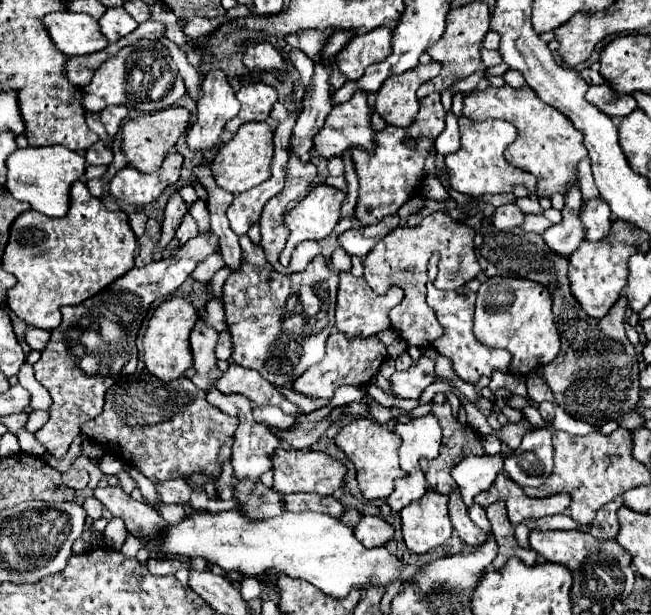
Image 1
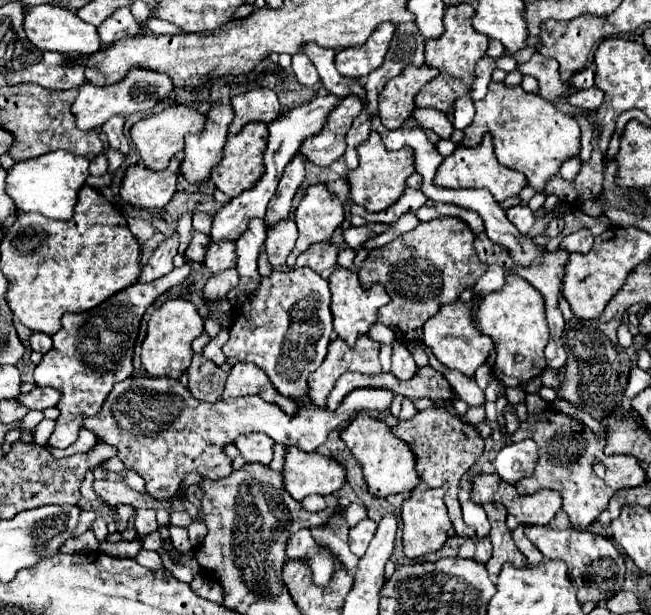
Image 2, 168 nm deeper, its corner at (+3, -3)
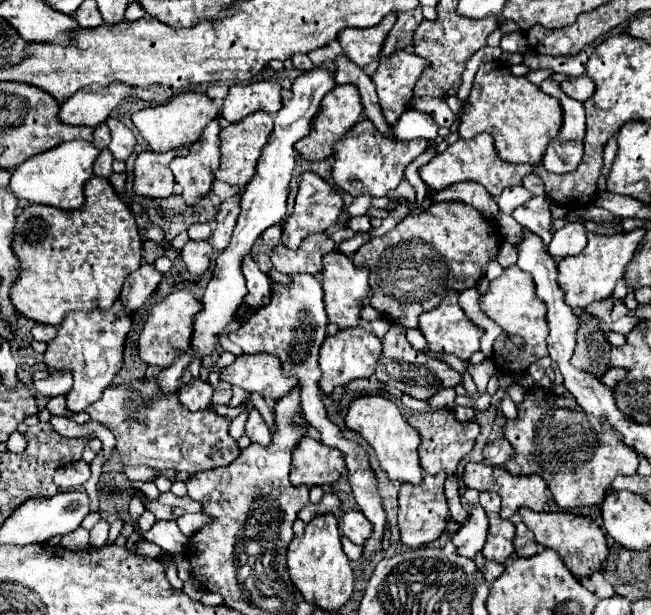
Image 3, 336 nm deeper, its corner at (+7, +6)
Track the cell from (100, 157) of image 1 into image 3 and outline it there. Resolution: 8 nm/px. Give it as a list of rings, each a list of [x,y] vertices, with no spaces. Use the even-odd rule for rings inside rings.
[[[104,149],[104,151],[98,155],[96,163],[94,163],[94,175],[108,179],[108,177],[114,173],[114,171],[112,171],[112,161],[114,161],[112,153],[110,153],[108,149]]]

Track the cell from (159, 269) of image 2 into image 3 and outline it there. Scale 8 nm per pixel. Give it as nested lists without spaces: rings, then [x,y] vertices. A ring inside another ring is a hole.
[[[142,265],[138,271],[134,271],[120,293],[120,299],[124,303],[124,309],[128,313],[128,317],[132,319],[134,313],[138,309],[142,309],[142,305],[146,303],[148,295],[158,287],[162,275],[154,269],[154,265]]]

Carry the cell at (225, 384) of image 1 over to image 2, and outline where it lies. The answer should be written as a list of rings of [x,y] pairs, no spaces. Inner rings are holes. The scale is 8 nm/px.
[[[234,364],[228,372],[228,380],[226,380],[226,386],[224,386],[222,400],[246,396],[246,394],[256,394],[262,400],[278,404],[284,412],[288,412],[288,416],[294,416],[296,410],[298,410],[298,404],[292,398],[280,396],[280,392],[276,392],[276,388],[268,380],[268,376],[258,366]]]

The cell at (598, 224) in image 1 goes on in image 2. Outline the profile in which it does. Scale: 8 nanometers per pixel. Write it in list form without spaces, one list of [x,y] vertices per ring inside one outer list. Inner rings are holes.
[[[582,228],[570,236],[566,236],[560,244],[560,248],[568,250],[568,252],[588,252],[592,250],[592,242],[594,242],[594,236],[588,228]]]

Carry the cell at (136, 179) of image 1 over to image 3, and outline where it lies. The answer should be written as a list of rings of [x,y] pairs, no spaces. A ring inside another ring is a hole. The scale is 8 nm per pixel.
[[[144,151],[136,157],[134,165],[134,191],[142,197],[170,197],[174,187],[174,177],[170,171],[170,161],[176,151],[152,153]]]

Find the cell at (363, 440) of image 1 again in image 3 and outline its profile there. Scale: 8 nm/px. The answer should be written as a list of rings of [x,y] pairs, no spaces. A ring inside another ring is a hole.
[[[364,395],[354,399],[346,415],[346,427],[360,433],[374,447],[380,467],[392,481],[408,481],[414,485],[422,481],[424,469],[420,467],[420,461],[416,461],[420,435],[408,421],[404,421],[404,415],[392,399],[382,395]]]

